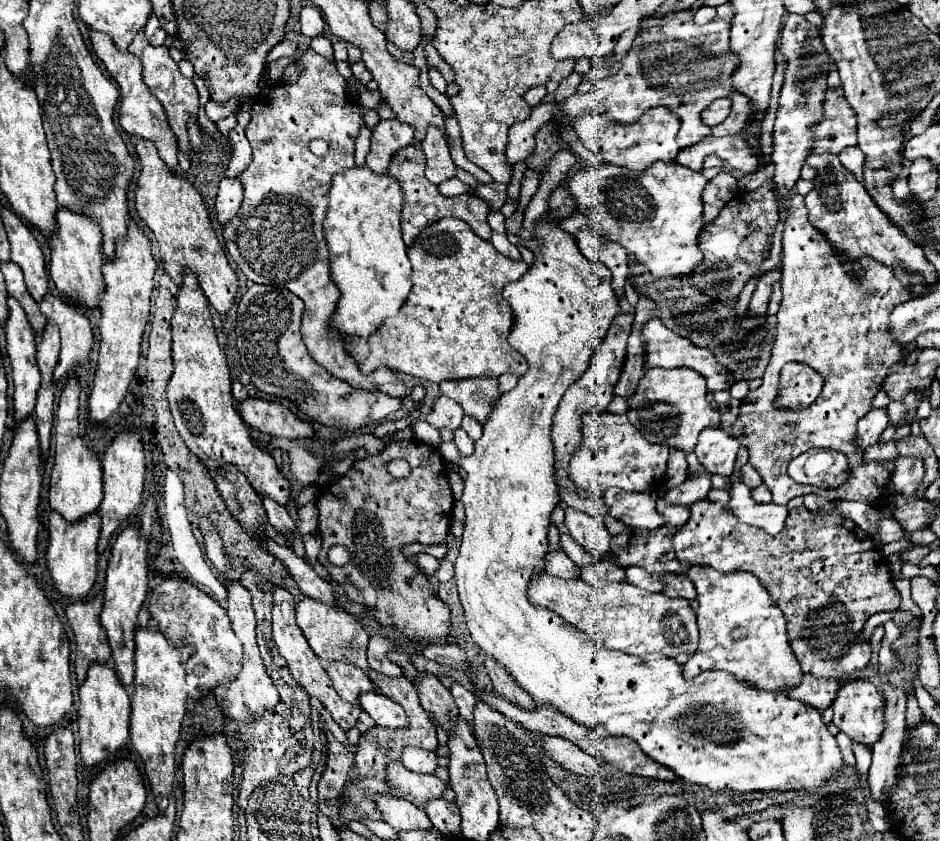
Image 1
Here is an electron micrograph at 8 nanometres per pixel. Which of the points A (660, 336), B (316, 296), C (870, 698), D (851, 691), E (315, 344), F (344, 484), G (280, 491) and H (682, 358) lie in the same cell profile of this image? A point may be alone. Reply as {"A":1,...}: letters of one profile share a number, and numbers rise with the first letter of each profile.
{"A":1,"B":2,"C":3,"D":3,"E":2,"F":4,"G":5,"H":1}

